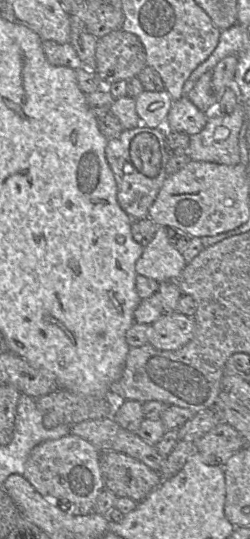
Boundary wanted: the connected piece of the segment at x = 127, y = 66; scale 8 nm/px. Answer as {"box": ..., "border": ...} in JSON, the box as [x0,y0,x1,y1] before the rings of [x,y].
{"box":[95,30,147,86],"border":[[[124,30],[110,32],[97,39],[95,73],[105,86],[137,76],[147,66],[140,39]]]}

